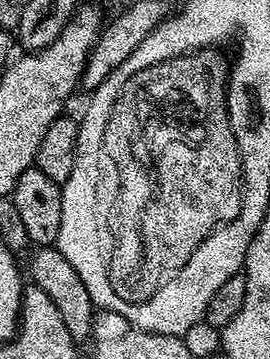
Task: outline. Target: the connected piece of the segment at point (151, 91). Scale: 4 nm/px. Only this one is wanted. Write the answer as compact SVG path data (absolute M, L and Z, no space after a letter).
M203 49L189 55L181 55L175 59L165 59L156 65L148 66L139 73L134 73L121 86L120 93L113 102L112 111L108 117L108 129L104 129L104 145L107 152L130 151L126 159L130 164L123 173L122 192L118 195L118 243L113 244L108 256L110 264L110 280L112 289L124 301L129 303L145 303L162 288L172 276L192 257L192 253L209 237L209 235L222 224L232 221L240 213L242 204L242 155L238 152L236 137L230 128L230 118L226 112L226 85L228 82L228 59L221 55L218 49Z

